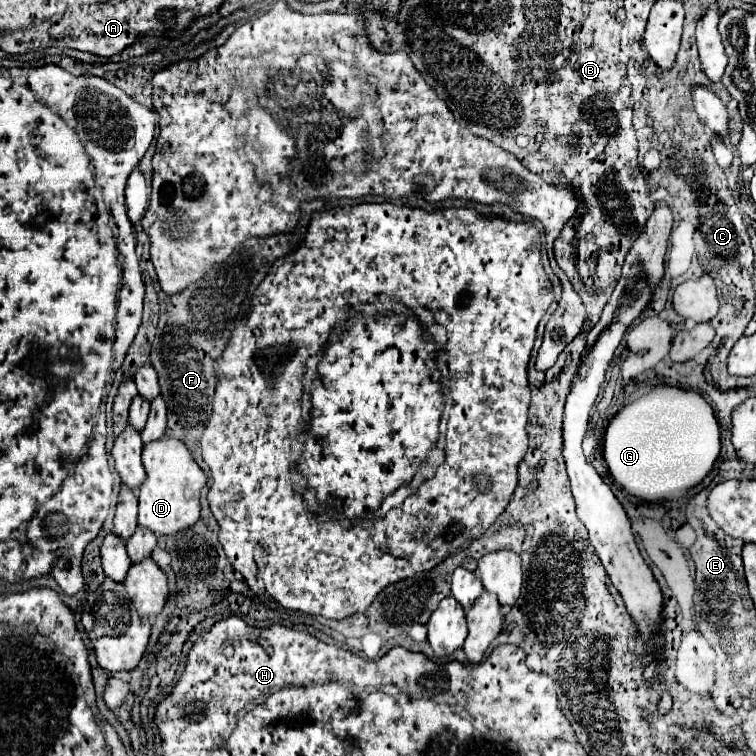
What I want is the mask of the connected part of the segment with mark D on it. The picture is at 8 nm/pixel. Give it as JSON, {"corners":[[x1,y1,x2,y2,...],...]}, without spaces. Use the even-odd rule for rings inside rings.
{"corners":[[167,435,159,441,147,443,143,449,143,465,147,469,147,479,139,487,139,525,161,537,175,535,181,529,197,523,199,491,205,487,207,477,195,463,185,443]]}

